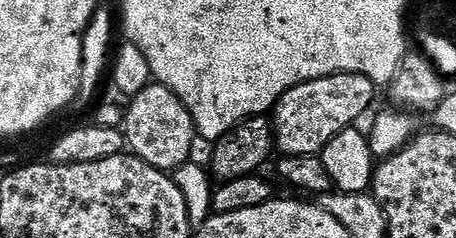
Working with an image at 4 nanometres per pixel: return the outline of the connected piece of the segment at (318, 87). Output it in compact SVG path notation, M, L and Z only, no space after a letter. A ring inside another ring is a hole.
M338 73L305 81L291 89L273 110L278 152L289 157L322 154L323 148L343 129L352 128L370 111L375 89L377 82L360 73Z

